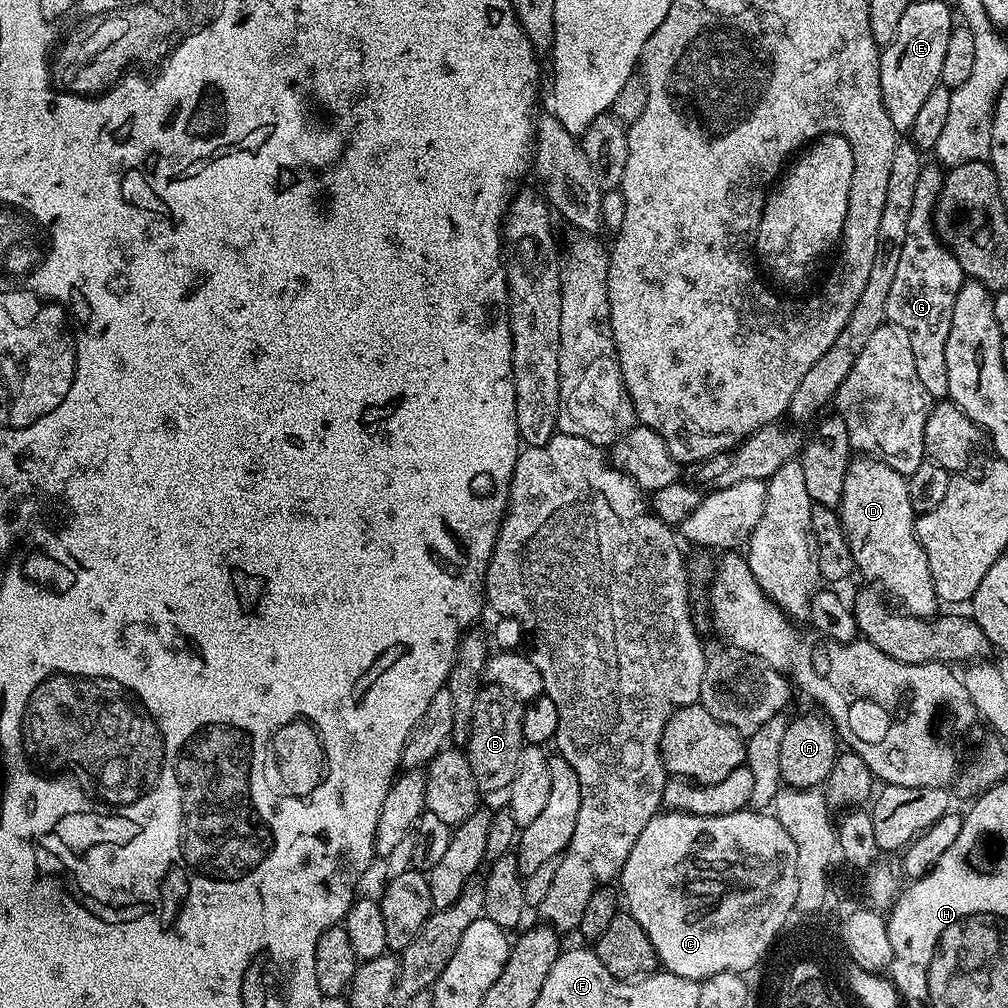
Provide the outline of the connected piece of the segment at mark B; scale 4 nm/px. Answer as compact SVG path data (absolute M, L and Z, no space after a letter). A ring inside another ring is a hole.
M496 686L485 687L477 698L466 743L466 755L481 793L503 793L514 782L518 758L526 746L522 734L523 713L524 704Z

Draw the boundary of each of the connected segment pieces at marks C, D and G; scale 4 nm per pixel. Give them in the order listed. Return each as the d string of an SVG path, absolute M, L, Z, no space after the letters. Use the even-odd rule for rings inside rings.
M661 810L646 822L646 830L634 842L630 858L626 858L624 868L618 877L619 891L626 897L626 911L634 917L638 926L646 930L656 959L663 971L676 976L690 978L697 982L712 977L712 966L730 964L730 940L734 938L734 918L736 918L736 938L738 940L738 960L744 958L746 964L755 969L759 960L768 952L768 944L785 931L782 918L774 926L774 910L770 912L770 892L776 894L778 882L772 878L768 866L782 860L786 854L798 854L794 838L776 820L775 815L764 810L745 810L721 816L699 816L689 812Z
M856 458L849 463L838 505L838 515L856 563L855 571L881 584L876 586L902 602L901 607L908 615L931 619L937 615L940 601L934 590L930 562L916 536L917 513L910 506L907 479L880 460L860 459L864 460Z
M921 167L918 186L914 190L914 206L910 206L908 237L900 251L898 270L894 270L894 280L890 282L890 294L884 307L885 321L908 332L918 382L926 386L932 398L948 395L946 338L950 338L950 318L954 318L958 290L966 279L958 258L945 245L943 248L932 233L932 212L934 216L943 185L944 172L940 168Z

